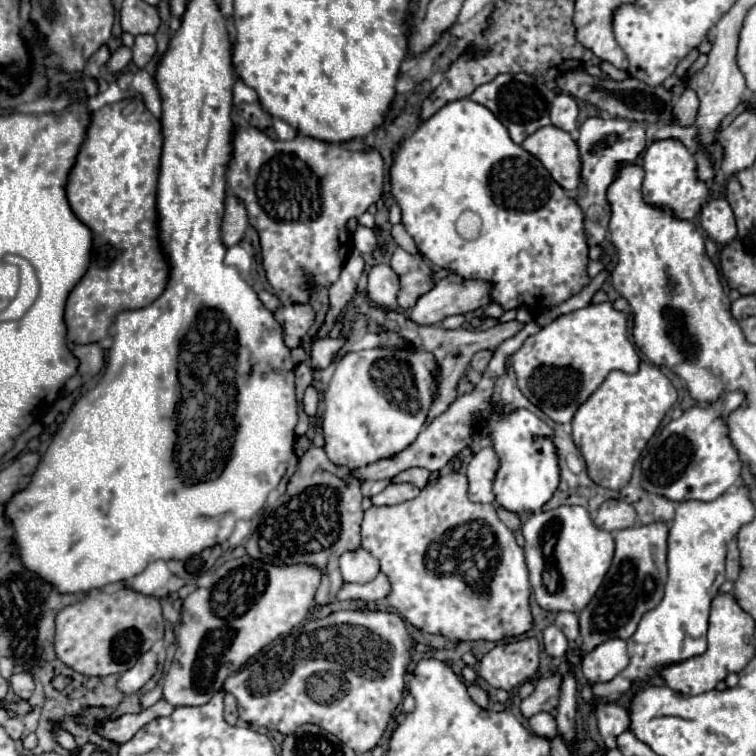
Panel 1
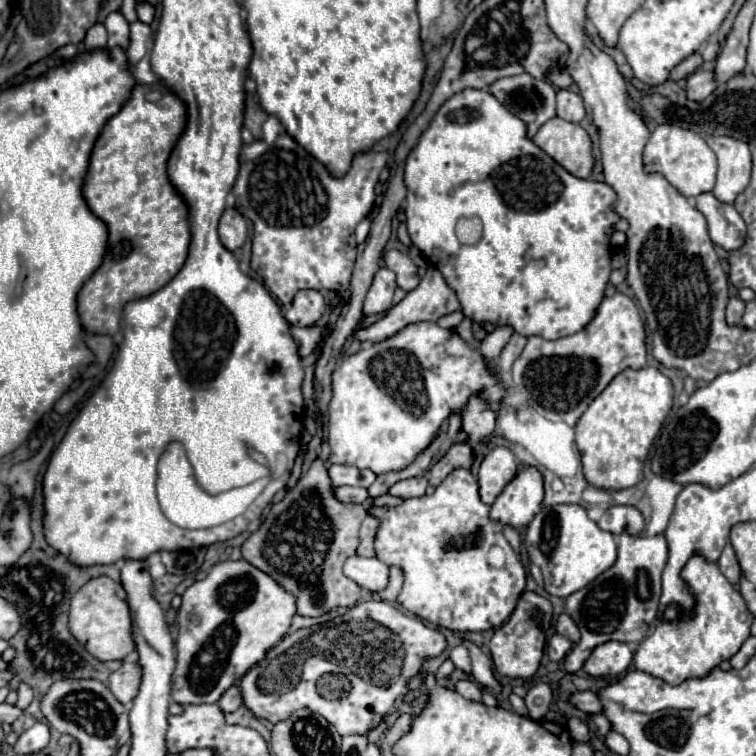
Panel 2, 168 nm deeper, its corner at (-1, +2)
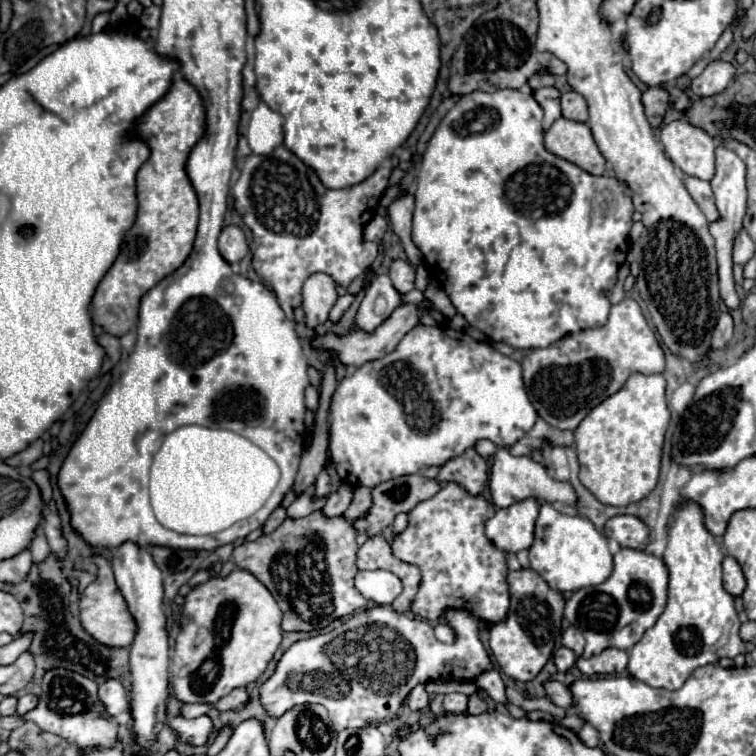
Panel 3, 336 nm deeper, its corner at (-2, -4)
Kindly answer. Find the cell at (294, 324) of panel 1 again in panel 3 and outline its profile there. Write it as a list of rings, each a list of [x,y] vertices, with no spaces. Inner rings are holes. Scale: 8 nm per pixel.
[[[313,273],[303,285],[303,309],[309,329],[323,325],[329,319],[329,311],[337,301],[337,285],[327,273]]]

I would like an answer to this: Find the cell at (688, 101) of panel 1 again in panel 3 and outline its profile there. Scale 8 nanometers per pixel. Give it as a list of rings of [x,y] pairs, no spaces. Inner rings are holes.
[[[715,59],[711,61],[705,71],[693,79],[691,83],[691,91],[697,95],[697,97],[711,97],[711,95],[717,95],[721,93],[733,79],[735,75],[735,67],[729,63],[729,61],[723,61],[723,59]]]

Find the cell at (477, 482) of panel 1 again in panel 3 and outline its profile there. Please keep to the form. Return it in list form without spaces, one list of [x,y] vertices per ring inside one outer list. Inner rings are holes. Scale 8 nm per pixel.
[[[497,449],[495,453],[495,459],[493,459],[493,467],[491,467],[491,479],[489,479],[489,489],[491,489],[491,497],[493,497],[493,503],[497,507],[511,507],[513,503],[519,503],[523,499],[529,499],[529,497],[535,497],[535,499],[543,499],[547,503],[563,503],[563,505],[575,505],[577,503],[577,495],[575,495],[575,489],[571,483],[565,483],[565,481],[555,481],[547,469],[537,463],[535,459],[527,457],[527,455],[521,455],[521,457],[515,457],[509,453],[509,449]]]

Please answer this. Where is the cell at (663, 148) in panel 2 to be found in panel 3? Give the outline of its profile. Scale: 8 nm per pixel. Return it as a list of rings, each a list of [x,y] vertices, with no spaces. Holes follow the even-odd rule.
[[[675,119],[659,131],[665,155],[681,167],[683,173],[711,181],[715,175],[715,141],[703,129]]]

